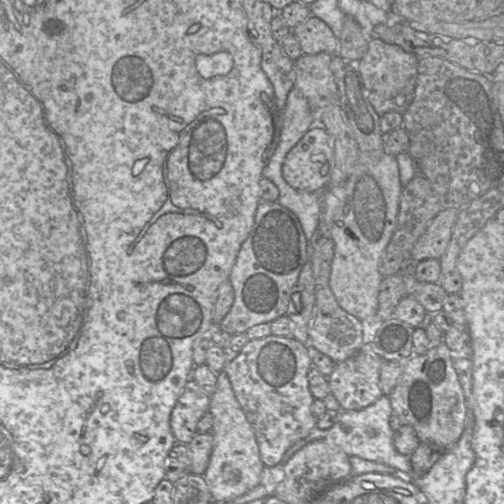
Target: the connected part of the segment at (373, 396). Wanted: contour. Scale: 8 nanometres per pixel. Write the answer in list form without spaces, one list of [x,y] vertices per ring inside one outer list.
[[[364,342],[351,357],[335,364],[331,375],[328,376],[328,383],[331,394],[342,410],[361,410],[383,395],[380,386],[380,369],[383,360],[375,351],[373,342]]]

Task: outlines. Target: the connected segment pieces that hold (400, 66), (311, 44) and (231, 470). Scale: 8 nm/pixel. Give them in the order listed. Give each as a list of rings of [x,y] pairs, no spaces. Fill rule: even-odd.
[[[376,37],[369,39],[365,55],[355,65],[367,91],[367,98],[380,117],[391,111],[403,115],[413,101],[418,59],[416,55],[404,51],[397,45],[386,43]]]
[[[313,15],[292,29],[292,32],[298,39],[303,54],[313,55],[325,52],[335,55],[338,53],[338,39],[331,28]]]
[[[217,374],[217,383],[210,398],[209,413],[213,417],[213,447],[209,463],[203,475],[210,490],[212,500],[230,503],[255,488],[261,479],[264,464],[261,461],[254,431],[236,399],[227,374]]]

